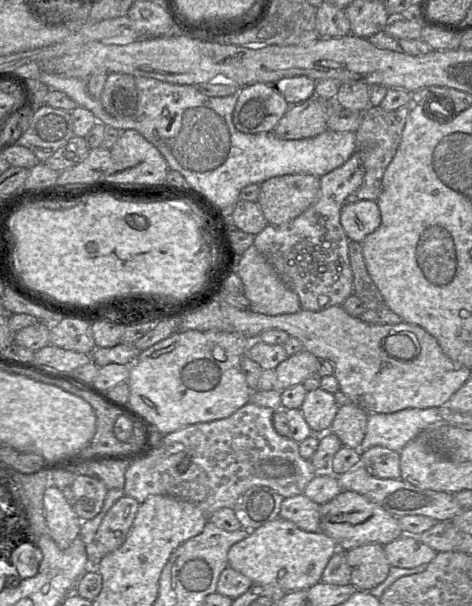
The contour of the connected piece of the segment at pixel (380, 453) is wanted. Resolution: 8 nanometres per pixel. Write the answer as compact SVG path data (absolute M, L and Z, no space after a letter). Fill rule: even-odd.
M373 446L360 454L360 465L380 479L401 477L400 454L382 446Z

